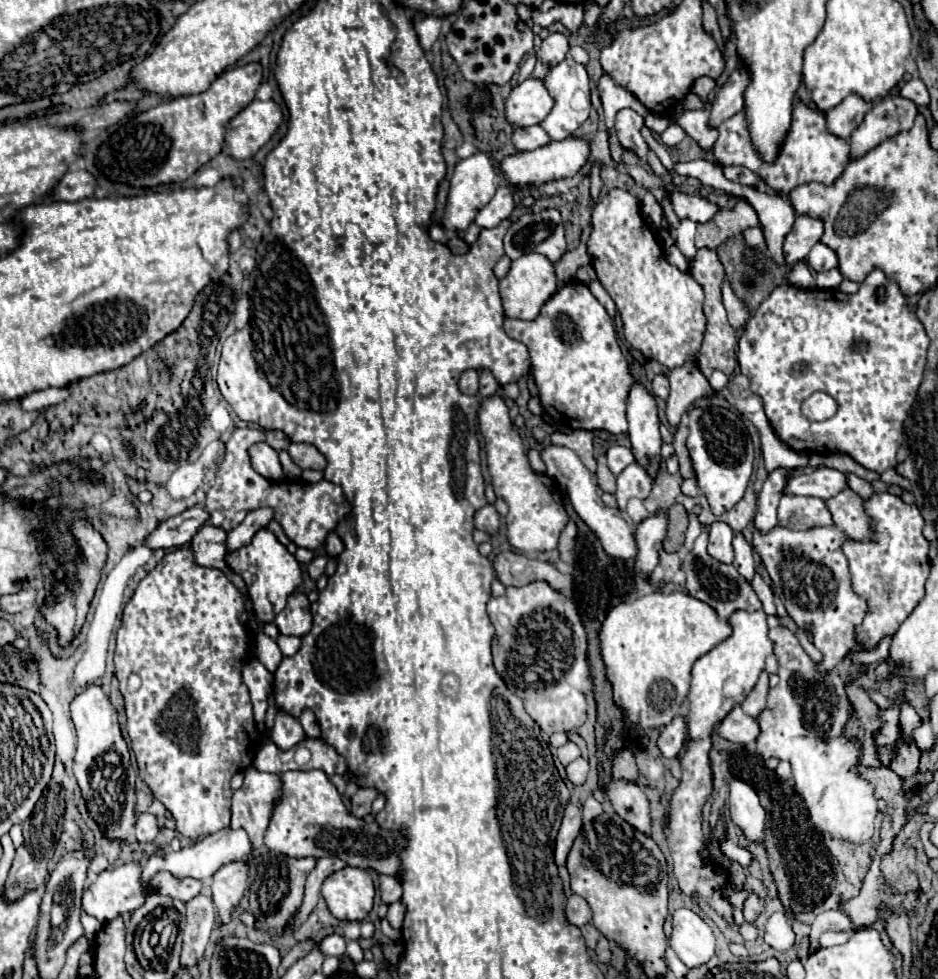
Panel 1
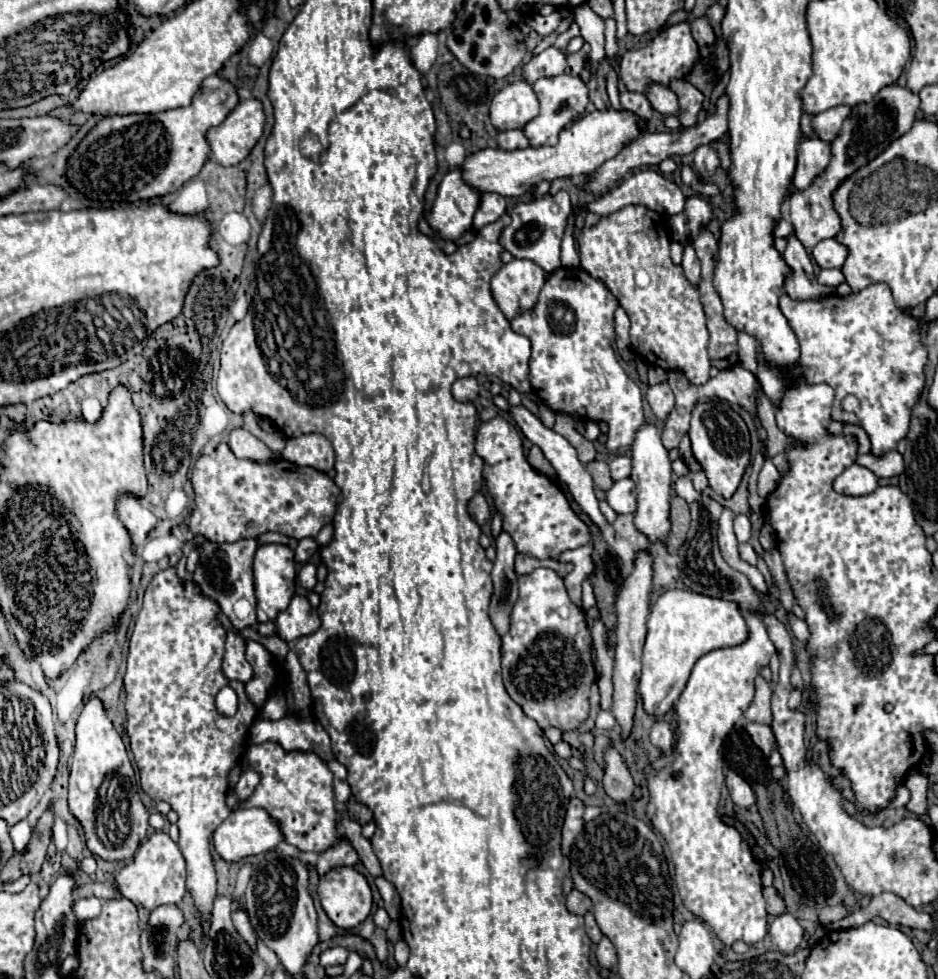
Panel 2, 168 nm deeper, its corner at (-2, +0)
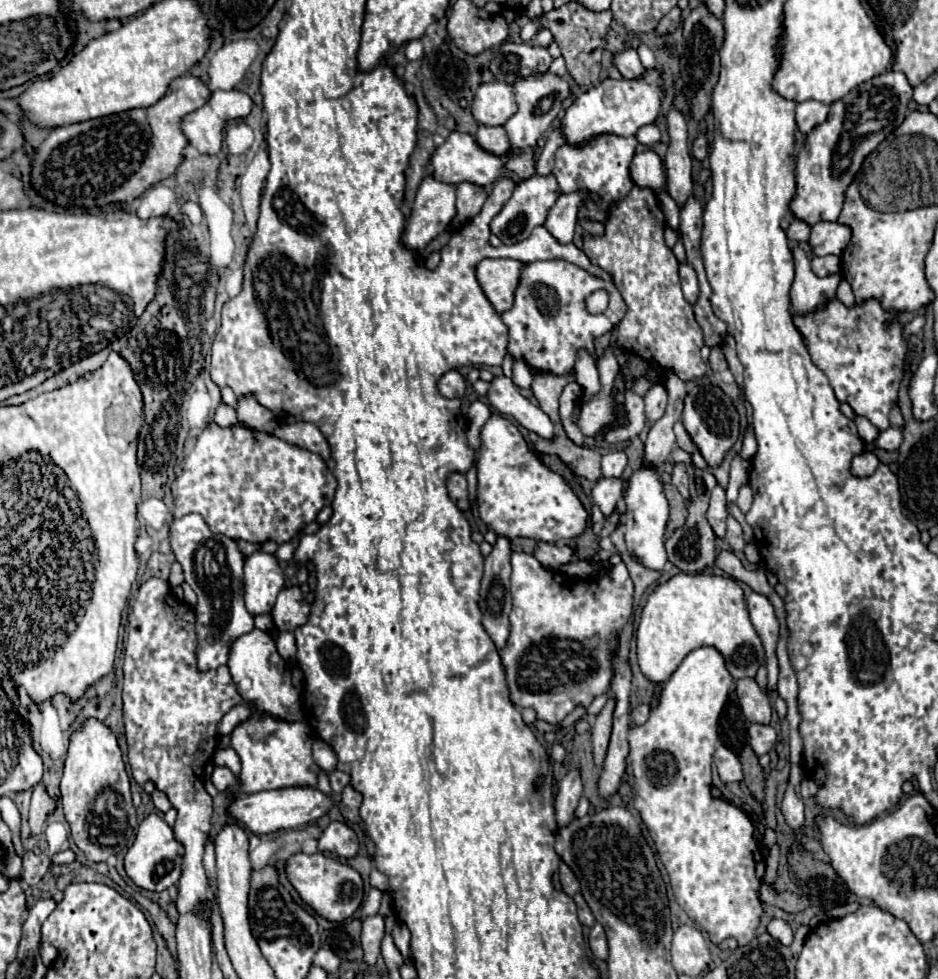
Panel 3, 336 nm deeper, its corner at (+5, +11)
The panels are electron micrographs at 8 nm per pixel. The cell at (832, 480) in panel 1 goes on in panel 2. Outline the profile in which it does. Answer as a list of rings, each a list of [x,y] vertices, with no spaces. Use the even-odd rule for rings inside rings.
[[[852,464],[834,480],[832,486],[838,494],[844,494],[844,496],[864,496],[878,488],[878,478],[872,470]]]

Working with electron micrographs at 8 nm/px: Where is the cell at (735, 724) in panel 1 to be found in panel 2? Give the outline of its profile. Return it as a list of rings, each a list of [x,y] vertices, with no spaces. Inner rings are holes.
[[[746,722],[744,730],[750,734],[752,742],[766,754],[770,756],[770,752],[774,750],[774,734],[772,728],[768,724],[760,724],[760,722]]]

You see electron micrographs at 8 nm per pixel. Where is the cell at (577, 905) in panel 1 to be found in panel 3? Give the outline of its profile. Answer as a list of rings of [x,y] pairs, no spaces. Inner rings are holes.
[[[561,861],[561,865],[559,865],[559,879],[561,879],[563,891],[567,895],[575,895],[579,891],[579,881],[577,881],[575,873],[569,869],[569,865],[565,861]]]

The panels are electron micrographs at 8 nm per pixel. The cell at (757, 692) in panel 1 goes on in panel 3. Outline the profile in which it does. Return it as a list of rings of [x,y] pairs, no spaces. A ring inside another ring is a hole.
[[[755,679],[737,681],[737,697],[741,711],[749,723],[767,725],[771,721],[771,705],[767,693],[757,685]]]

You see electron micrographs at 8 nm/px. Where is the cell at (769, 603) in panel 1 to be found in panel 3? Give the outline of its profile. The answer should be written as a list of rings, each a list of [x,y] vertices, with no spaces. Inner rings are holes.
[[[731,515],[727,517],[727,533],[725,533],[725,541],[731,545],[733,551],[743,551],[743,547],[745,547],[741,525],[739,525]]]

